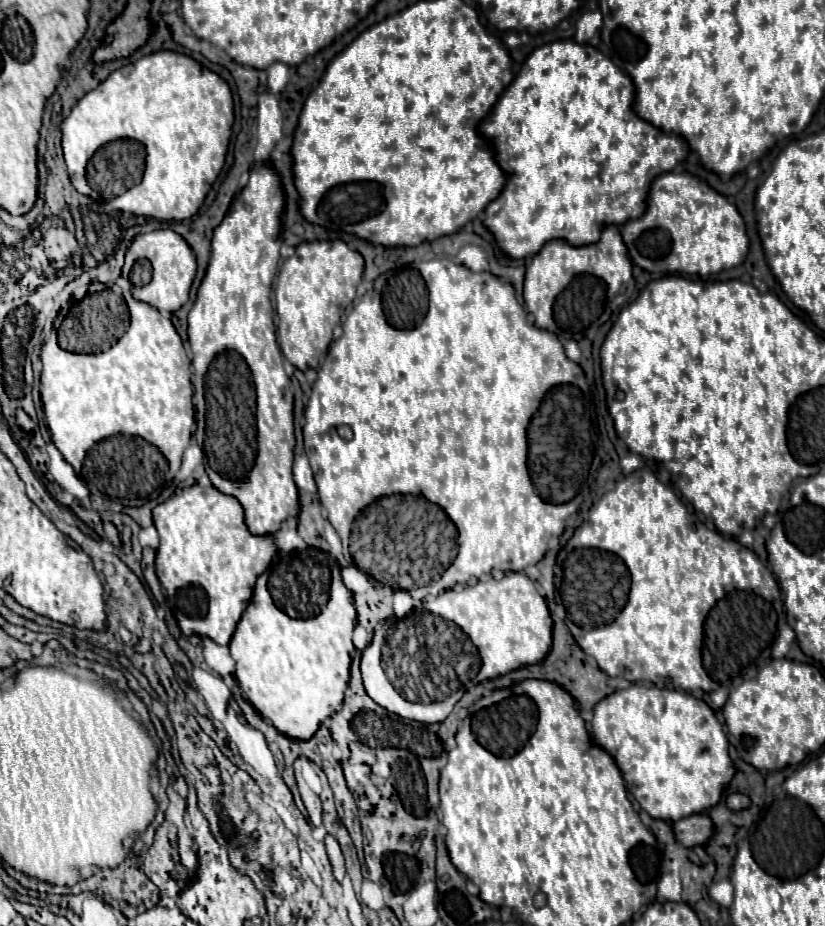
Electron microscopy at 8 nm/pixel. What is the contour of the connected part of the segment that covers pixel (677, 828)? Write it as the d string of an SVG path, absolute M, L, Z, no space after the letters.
M694 814L694 816L686 816L678 822L672 824L676 840L684 846L698 846L698 844L706 844L714 832L714 824L710 820L708 814Z

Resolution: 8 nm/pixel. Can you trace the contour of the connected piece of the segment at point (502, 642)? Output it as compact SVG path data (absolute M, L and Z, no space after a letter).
M499 572L491 578L472 577L468 583L455 584L452 588L441 591L438 595L428 595L422 600L425 609L431 613L442 616L444 620L452 620L458 624L472 643L478 648L482 666L476 679L481 682L486 679L496 678L516 670L520 666L538 664L550 650L552 644L552 618L544 598L538 594L534 582L522 572Z

